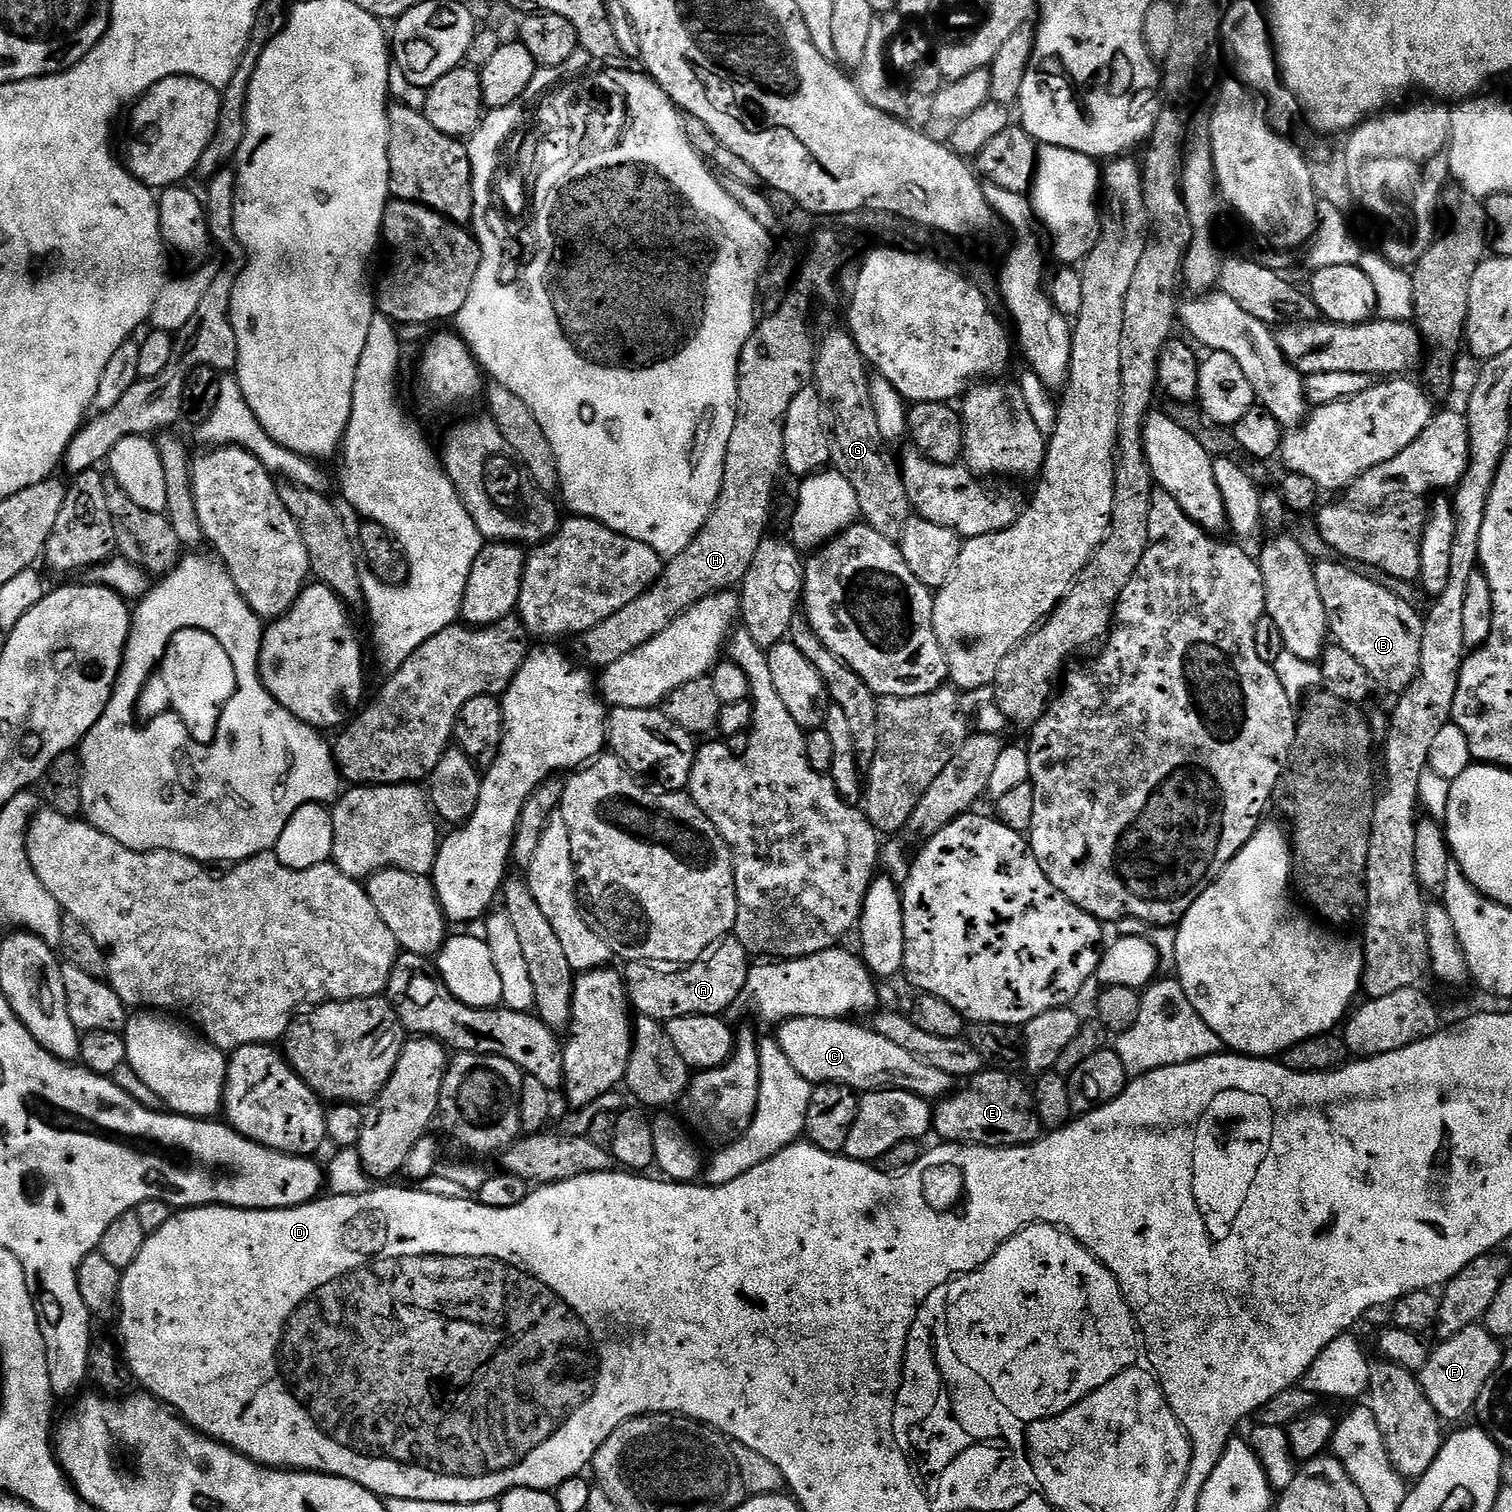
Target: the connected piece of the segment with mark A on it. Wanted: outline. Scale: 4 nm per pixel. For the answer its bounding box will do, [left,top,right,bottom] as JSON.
[622,938,750,1022]

